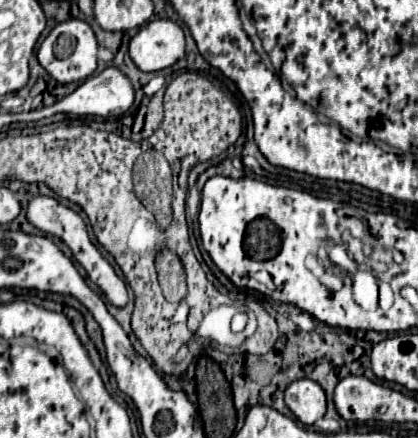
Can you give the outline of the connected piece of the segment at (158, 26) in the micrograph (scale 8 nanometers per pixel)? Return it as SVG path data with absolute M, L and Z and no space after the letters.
M171 19L145 23L129 43L129 55L141 71L161 71L185 55L183 29Z

